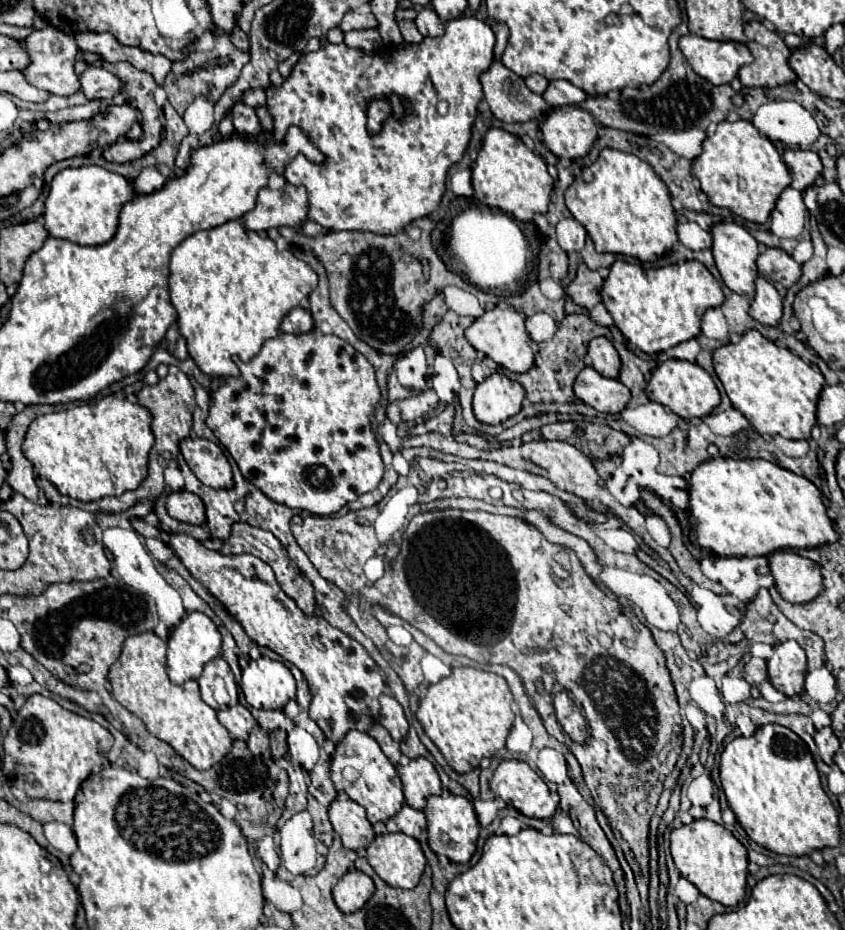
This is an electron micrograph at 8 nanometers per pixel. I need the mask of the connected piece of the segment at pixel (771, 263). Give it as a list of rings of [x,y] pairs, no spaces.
[[[765,249],[757,257],[757,271],[759,277],[779,283],[781,287],[791,287],[801,277],[801,265],[783,249]]]

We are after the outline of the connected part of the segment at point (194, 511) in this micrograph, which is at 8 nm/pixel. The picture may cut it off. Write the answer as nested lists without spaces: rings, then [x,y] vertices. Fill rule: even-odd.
[[[189,491],[171,493],[167,497],[167,511],[173,519],[179,519],[189,525],[203,525],[205,523],[203,501]]]

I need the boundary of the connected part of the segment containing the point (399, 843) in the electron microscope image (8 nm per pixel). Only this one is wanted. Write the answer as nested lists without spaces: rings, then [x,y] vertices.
[[[403,833],[377,835],[367,847],[367,861],[391,887],[413,889],[427,865],[421,845]]]

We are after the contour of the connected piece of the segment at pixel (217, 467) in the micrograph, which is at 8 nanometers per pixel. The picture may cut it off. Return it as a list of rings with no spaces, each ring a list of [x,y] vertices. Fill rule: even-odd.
[[[185,437],[179,443],[179,449],[189,469],[201,483],[215,489],[233,485],[231,465],[217,443],[211,443],[203,437]]]

